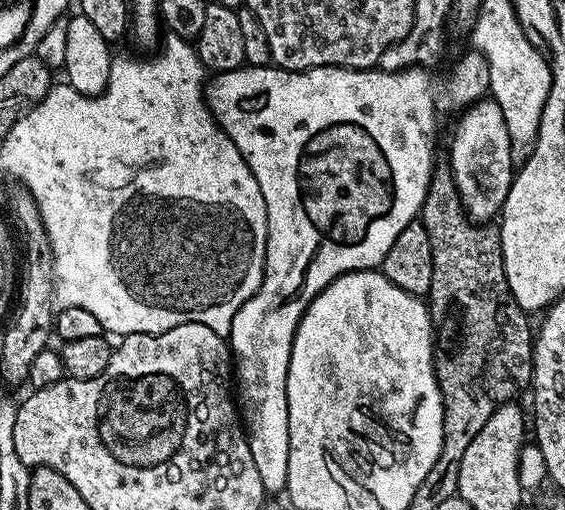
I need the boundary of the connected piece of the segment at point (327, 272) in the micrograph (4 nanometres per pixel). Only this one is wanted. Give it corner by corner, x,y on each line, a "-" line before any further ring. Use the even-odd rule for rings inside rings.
470,51
451,69
451,77
431,78
423,69
403,69
400,73
382,73
382,68
373,69
339,69
336,65
326,65
320,69
280,69
266,65
253,65
242,69
234,69
228,73
214,74
206,82
205,96
207,106
219,122
219,128
225,130
229,139
241,151
245,163
253,171
257,179
257,187
261,187
261,195
267,208
267,250
263,264
263,282
257,287
253,296
233,315
233,323
229,334
229,348
234,354
233,369
240,377
237,385
237,401
241,406
241,421
248,436
249,451
253,455
253,463
257,466
257,475
261,475
264,494
282,494
287,488
287,472
289,471
289,411
287,410
287,376
289,375
289,359
293,351
293,339
301,319
307,313
309,303
329,283
333,283
344,273
371,271
382,266
389,247
393,247
393,239
401,235
401,231
410,221
420,216
423,200
431,182
431,171
437,160
435,154
435,128
439,125
439,109
456,109
462,111
484,100
491,88
489,79
489,63
482,53

